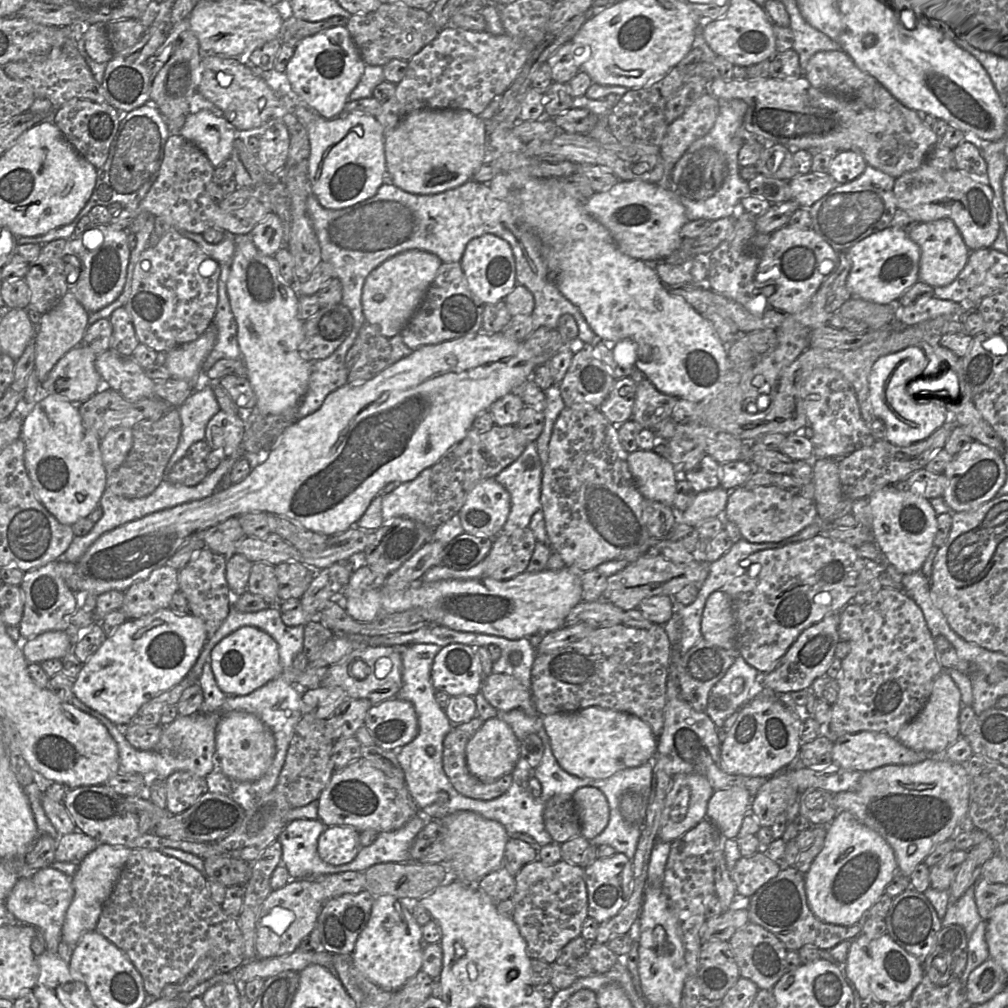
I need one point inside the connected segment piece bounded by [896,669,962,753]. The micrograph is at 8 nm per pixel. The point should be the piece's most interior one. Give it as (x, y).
(936, 727)

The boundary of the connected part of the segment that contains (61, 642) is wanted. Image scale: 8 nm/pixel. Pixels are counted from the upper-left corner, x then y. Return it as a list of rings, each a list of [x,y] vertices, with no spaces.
[[[47,631],[22,642],[23,654],[28,663],[39,663],[54,658],[63,659],[73,651],[66,631]]]

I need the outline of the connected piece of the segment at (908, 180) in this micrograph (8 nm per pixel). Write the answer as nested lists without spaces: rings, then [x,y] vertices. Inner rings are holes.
[[[923,162],[918,168],[895,178],[893,193],[897,208],[907,212],[918,223],[952,220],[970,251],[990,248],[1000,230],[991,187],[956,168],[941,171]]]

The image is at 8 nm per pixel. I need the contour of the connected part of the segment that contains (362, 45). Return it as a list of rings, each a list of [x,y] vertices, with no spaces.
[[[382,3],[375,11],[353,14],[345,27],[365,64],[382,67],[392,59],[409,61],[433,41],[441,30],[432,23],[428,10],[395,3]]]

